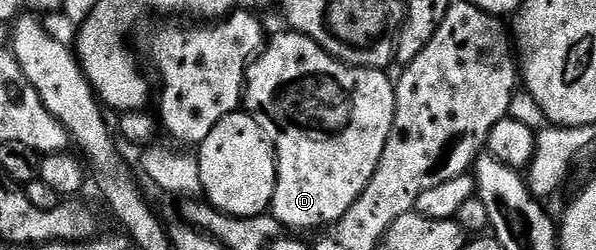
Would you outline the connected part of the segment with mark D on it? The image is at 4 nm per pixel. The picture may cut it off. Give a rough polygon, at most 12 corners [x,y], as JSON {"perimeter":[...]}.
{"perimeter":[[270,35],[242,105],[275,144],[269,207],[330,227],[365,192],[395,82]]}

